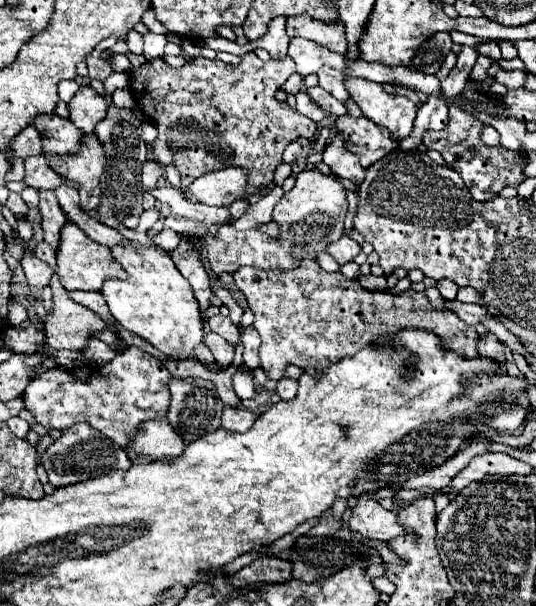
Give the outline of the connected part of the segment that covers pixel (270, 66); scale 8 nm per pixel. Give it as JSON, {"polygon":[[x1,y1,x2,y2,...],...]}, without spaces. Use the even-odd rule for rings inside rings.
{"polygon":[[247,53,239,65,197,57,187,61,181,69,173,69,163,57,157,57,129,71,129,89,145,117,157,127,159,135,151,145,153,159,163,167,173,165,181,175,183,187,191,185,203,173,241,167,247,171,245,195,249,195,251,187,267,187,273,181,275,167,281,163,287,143,297,137,309,139,315,135,315,121,275,99,275,93,291,73,295,73,295,63,289,55,277,61,261,61,255,53]]}

